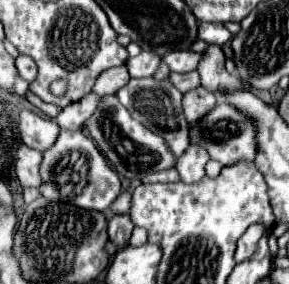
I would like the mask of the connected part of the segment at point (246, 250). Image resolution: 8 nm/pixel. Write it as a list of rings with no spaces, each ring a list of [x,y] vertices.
[[[251,224],[251,226],[243,232],[243,236],[237,240],[236,244],[235,262],[237,262],[237,264],[243,262],[243,260],[247,260],[247,258],[251,258],[251,256],[255,254],[257,242],[259,242],[259,238],[261,238],[265,232],[267,232],[267,230],[265,230],[265,226],[261,226],[261,224]]]

